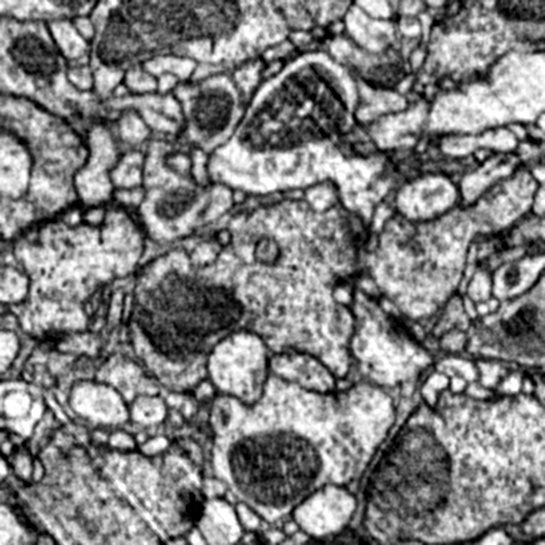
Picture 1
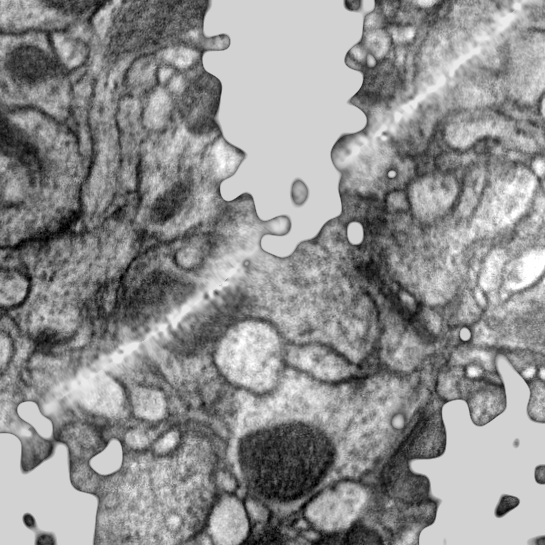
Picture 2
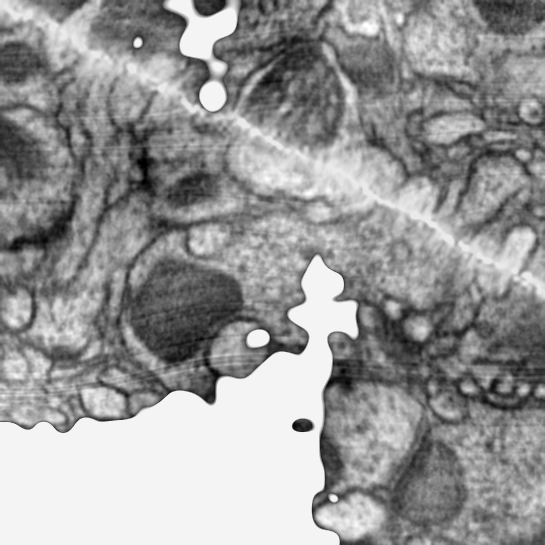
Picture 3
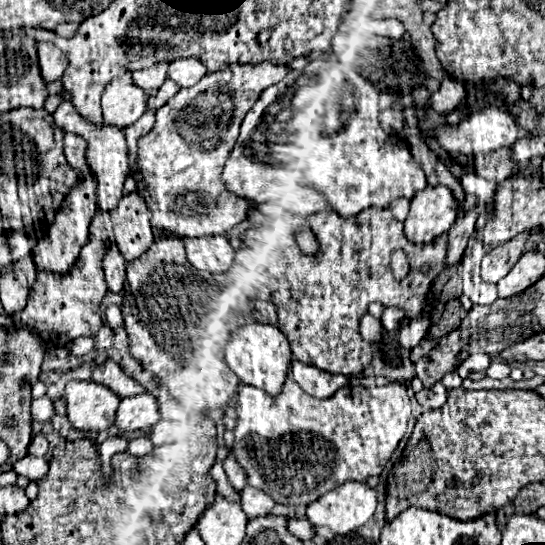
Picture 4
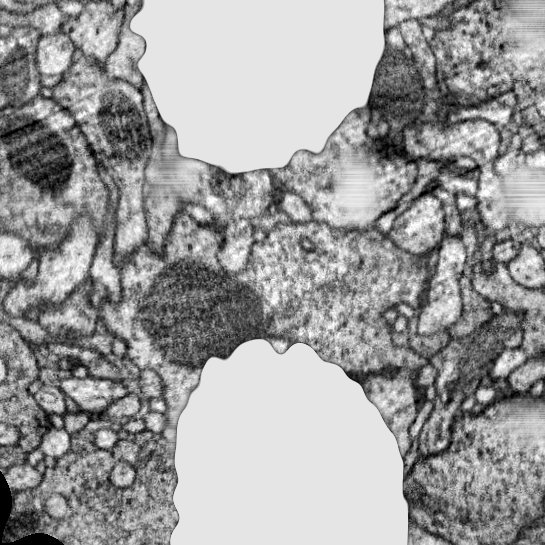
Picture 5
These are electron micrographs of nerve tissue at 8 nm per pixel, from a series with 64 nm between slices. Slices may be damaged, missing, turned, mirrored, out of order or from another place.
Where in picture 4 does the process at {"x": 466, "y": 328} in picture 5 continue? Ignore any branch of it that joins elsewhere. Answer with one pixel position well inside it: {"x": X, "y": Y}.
{"x": 453, "y": 315}

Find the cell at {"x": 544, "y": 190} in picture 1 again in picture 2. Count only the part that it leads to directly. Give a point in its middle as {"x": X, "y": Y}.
{"x": 542, "y": 210}

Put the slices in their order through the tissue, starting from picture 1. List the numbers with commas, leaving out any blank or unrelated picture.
1, 2, 3, 4, 5

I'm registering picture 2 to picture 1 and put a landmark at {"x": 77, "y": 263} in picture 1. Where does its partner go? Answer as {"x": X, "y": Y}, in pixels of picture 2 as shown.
{"x": 77, "y": 267}

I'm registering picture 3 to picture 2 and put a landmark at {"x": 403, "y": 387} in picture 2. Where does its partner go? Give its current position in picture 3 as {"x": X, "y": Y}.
{"x": 392, "y": 397}

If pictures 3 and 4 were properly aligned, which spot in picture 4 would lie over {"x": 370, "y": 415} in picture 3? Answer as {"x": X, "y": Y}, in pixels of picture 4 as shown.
{"x": 364, "y": 416}

